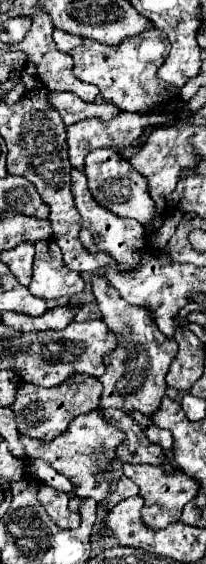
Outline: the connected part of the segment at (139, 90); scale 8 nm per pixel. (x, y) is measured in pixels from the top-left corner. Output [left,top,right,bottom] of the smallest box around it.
[72,29,178,111]

